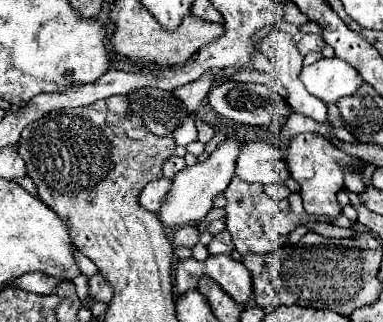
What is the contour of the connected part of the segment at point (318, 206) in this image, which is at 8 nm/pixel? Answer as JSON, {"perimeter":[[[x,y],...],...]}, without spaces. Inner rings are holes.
{"perimeter":[[[300,133],[296,135],[288,151],[282,155],[288,171],[292,177],[300,183],[302,187],[302,201],[304,201],[304,211],[314,213],[314,215],[328,215],[328,217],[340,217],[342,207],[338,205],[336,193],[344,189],[344,169],[342,169],[342,159],[350,159],[350,165],[360,165],[358,157],[350,157],[336,149],[326,137],[318,133]]]}

